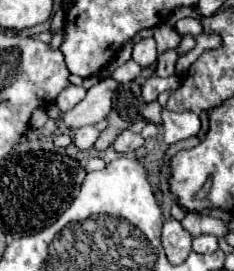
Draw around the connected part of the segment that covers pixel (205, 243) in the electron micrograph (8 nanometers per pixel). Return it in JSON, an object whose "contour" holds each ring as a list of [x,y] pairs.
{"contour":[[[198,236],[192,242],[192,250],[198,254],[208,254],[218,250],[218,238],[216,236]]]}

